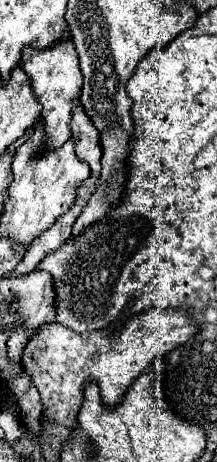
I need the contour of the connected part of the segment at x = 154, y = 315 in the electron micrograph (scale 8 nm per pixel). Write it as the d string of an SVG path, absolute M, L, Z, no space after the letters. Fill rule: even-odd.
M144 310L142 314L122 322L118 330L94 330L74 334L62 324L42 324L28 340L22 352L22 368L30 374L42 396L42 416L58 424L76 428L76 418L82 406L82 394L92 380L100 388L102 404L116 406L132 382L156 360L162 360L178 344L186 342L196 332L184 310Z

